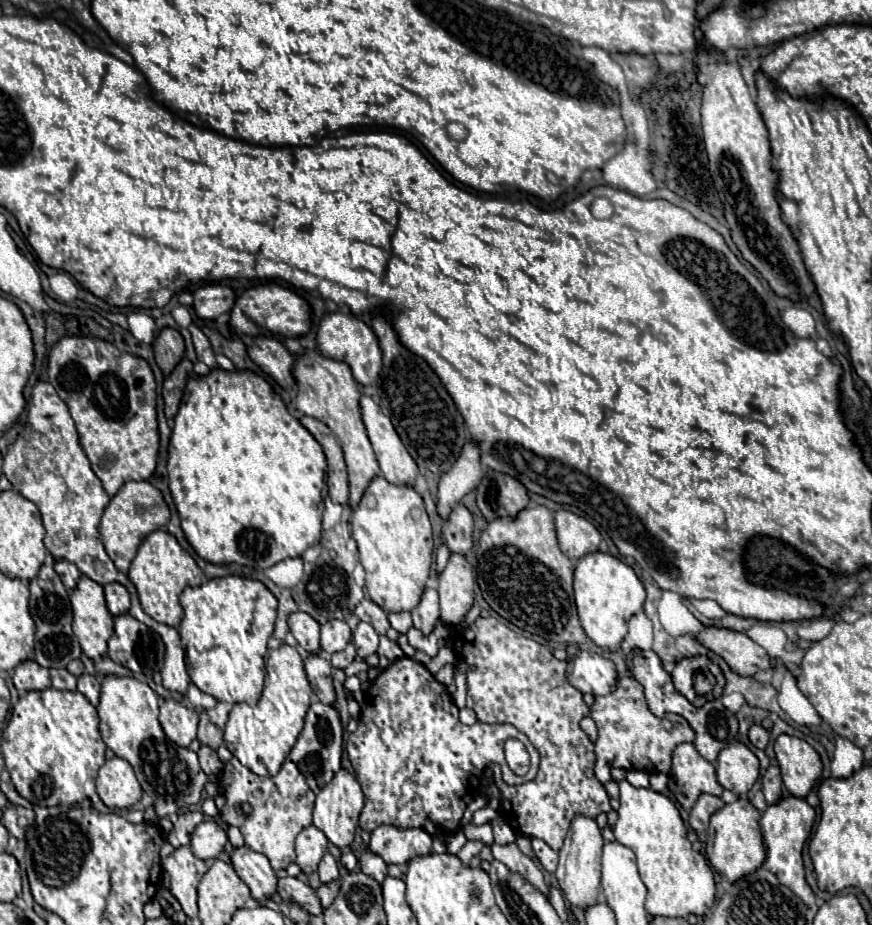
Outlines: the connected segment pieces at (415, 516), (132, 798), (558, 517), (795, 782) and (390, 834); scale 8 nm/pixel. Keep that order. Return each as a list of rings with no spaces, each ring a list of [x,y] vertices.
[[[382,475],[366,487],[360,503],[352,511],[352,537],[358,543],[360,563],[366,571],[370,599],[384,611],[410,611],[418,605],[426,587],[434,539],[424,509],[424,501],[414,487],[388,483]]]
[[[108,759],[96,777],[96,791],[106,807],[128,809],[142,797],[142,787],[126,759]]]
[[[558,509],[554,513],[554,523],[556,523],[556,535],[558,535],[560,549],[572,561],[578,561],[586,553],[598,551],[602,535],[584,517],[572,511],[566,511],[566,509]]]
[[[780,735],[774,743],[774,751],[784,787],[796,797],[806,797],[822,775],[822,761],[818,753],[806,741],[790,735]]]
[[[380,825],[372,831],[368,849],[380,855],[386,863],[404,865],[414,855],[426,855],[432,849],[432,835],[422,829],[404,829],[394,825]]]

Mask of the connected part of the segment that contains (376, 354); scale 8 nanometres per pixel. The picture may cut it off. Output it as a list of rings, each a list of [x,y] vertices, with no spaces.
[[[328,313],[322,317],[320,321],[320,329],[318,329],[318,351],[324,357],[332,357],[336,361],[344,361],[350,365],[352,375],[358,383],[362,385],[370,385],[378,379],[380,367],[382,367],[382,355],[380,355],[380,345],[376,343],[376,335],[372,331],[372,327],[362,319],[356,317],[354,313]]]

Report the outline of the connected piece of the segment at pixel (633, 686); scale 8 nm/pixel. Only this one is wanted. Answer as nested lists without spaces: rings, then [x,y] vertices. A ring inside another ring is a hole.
[[[634,677],[618,679],[616,689],[604,697],[596,695],[590,705],[590,717],[596,721],[596,777],[606,783],[612,780],[611,769],[640,769],[648,773],[668,773],[670,755],[678,743],[692,743],[694,731],[680,715],[668,713],[656,717],[646,703],[642,685]]]

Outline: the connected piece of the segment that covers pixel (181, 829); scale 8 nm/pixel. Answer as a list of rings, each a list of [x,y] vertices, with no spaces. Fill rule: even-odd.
[[[200,811],[182,813],[182,815],[176,819],[176,823],[174,823],[174,827],[172,827],[170,835],[168,835],[168,841],[170,841],[174,847],[188,845],[192,831],[194,831],[196,825],[200,825],[202,821],[204,821],[204,815],[202,815]]]

